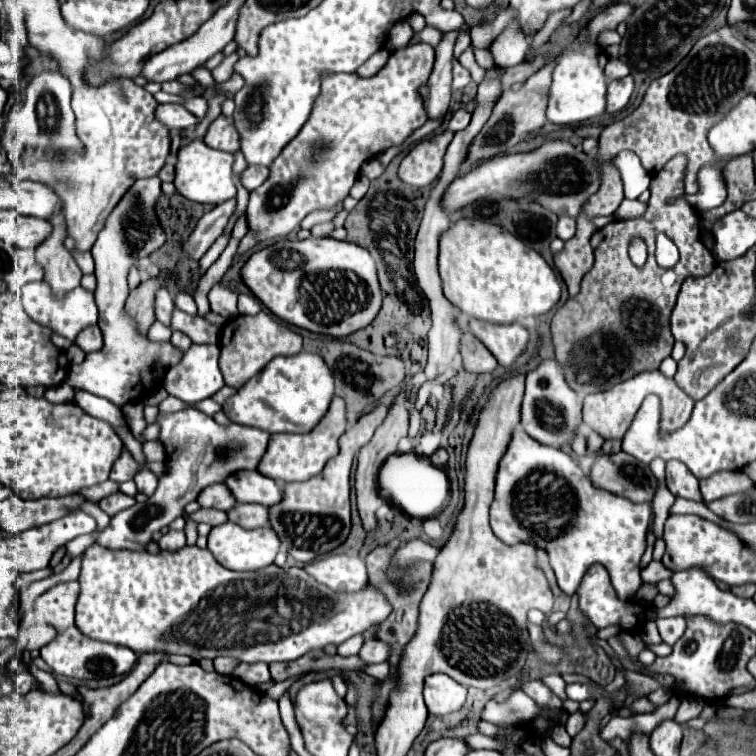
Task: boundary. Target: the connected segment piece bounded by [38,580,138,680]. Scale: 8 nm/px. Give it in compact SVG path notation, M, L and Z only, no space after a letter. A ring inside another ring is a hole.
M74 580L74 582L56 584L38 598L38 610L46 614L46 622L58 634L50 644L46 644L40 650L42 660L54 670L54 674L68 676L68 678L78 678L78 680L92 680L92 678L108 678L108 676L128 674L138 660L138 656L128 646L92 640L76 628L76 624L74 624L74 604L78 600L78 594L80 594L80 584L78 584L78 580Z

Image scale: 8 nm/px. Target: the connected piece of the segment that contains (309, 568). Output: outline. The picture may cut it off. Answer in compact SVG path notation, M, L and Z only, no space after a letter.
M334 554L318 558L304 566L308 574L312 574L320 584L336 590L336 592L356 592L368 584L366 564L356 556Z

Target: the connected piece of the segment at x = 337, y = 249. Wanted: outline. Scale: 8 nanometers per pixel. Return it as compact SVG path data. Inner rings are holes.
M334 238L272 242L244 262L240 276L280 320L332 338L346 338L368 326L382 304L376 264L368 250Z

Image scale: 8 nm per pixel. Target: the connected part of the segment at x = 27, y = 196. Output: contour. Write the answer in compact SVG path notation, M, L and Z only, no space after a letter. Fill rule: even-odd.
M32 180L20 182L18 196L20 196L20 204L16 206L16 210L26 216L46 218L52 216L52 212L58 210L58 206L62 206L60 198L54 192L48 192L40 182L32 182Z

